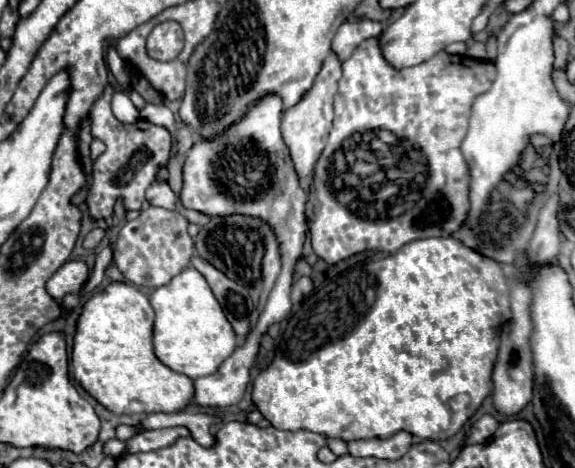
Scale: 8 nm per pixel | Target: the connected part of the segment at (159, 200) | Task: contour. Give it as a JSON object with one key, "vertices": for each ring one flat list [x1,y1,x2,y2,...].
{"vertices":[[154,181,146,191,146,199,150,201,150,205,164,209,174,209,176,205,176,195,170,189,168,181]]}

